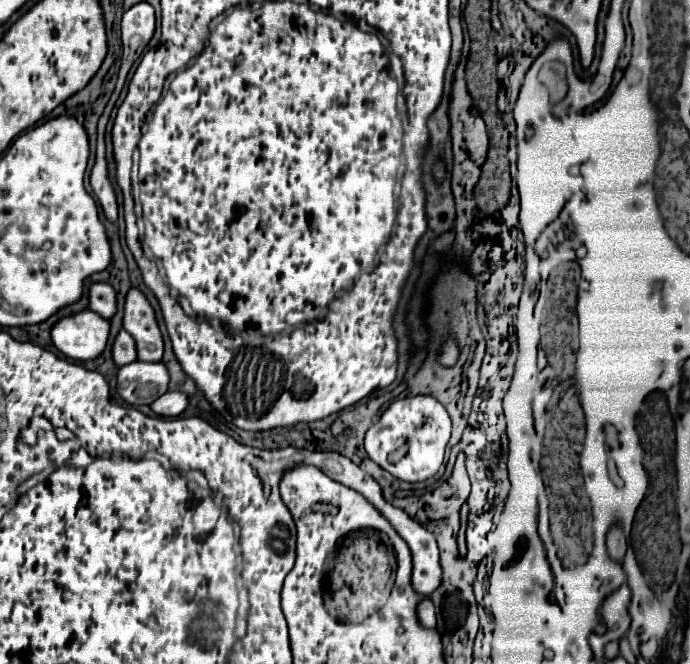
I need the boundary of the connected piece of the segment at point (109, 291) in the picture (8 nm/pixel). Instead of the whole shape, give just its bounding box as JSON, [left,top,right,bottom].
[89,282,115,320]

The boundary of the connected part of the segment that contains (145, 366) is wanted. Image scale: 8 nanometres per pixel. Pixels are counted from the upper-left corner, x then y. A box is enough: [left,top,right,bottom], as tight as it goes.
[117,362,169,406]

